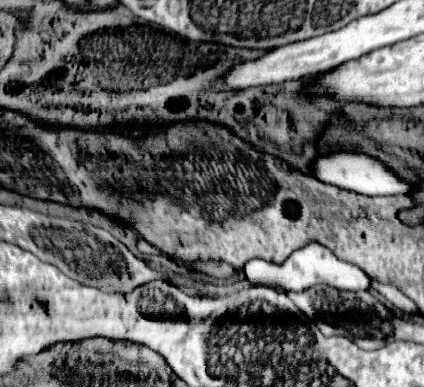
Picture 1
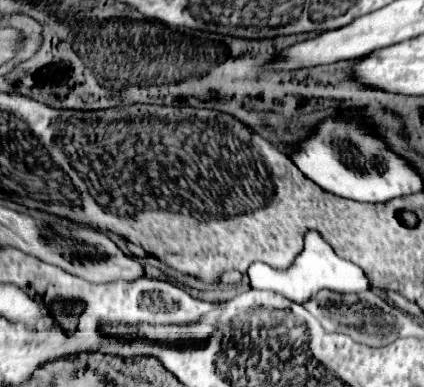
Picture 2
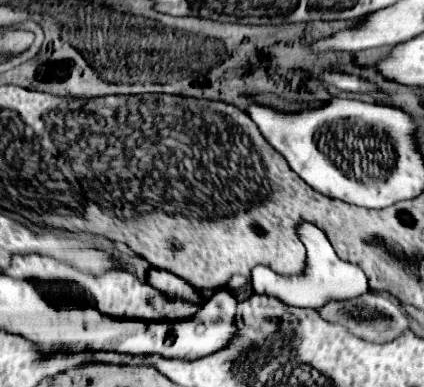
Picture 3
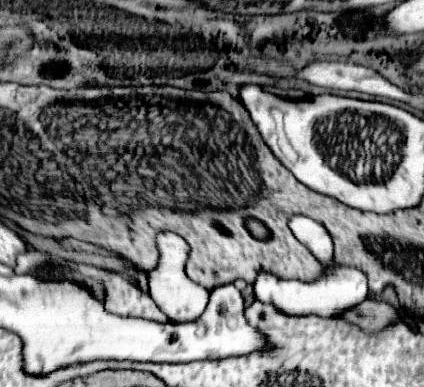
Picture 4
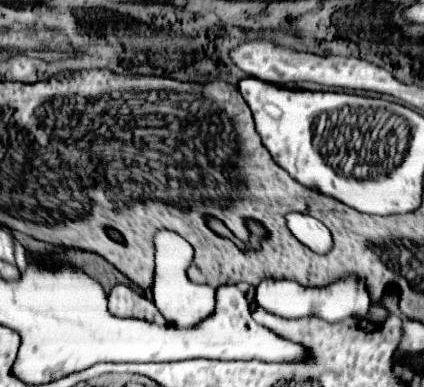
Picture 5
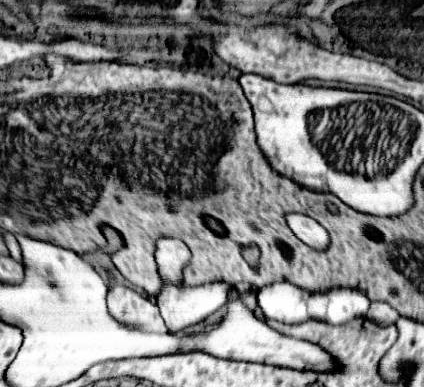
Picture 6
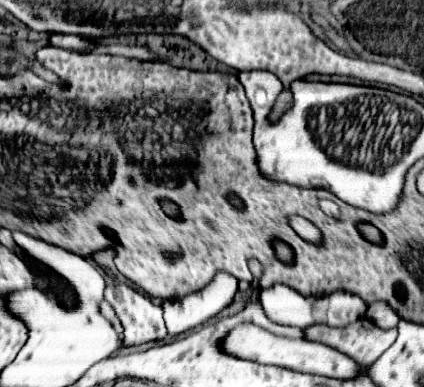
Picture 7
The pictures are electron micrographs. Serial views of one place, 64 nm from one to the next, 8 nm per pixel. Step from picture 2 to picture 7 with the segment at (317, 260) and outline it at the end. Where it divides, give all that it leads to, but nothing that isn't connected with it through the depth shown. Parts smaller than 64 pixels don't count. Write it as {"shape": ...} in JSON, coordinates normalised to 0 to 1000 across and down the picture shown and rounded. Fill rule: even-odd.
{"shape":[[[686,558],[682,563],[684,584],[703,599],[717,620],[741,630],[755,630],[759,625],[759,605],[745,584],[741,584],[731,571],[712,563],[708,558]],[[646,734],[616,749],[611,775],[632,822],[656,837],[726,848],[750,837],[741,817],[741,770],[708,765],[693,744]],[[783,755],[774,765],[774,775],[755,775],[759,791],[759,817],[755,817],[755,837],[774,837],[774,842],[811,842],[811,837],[830,837],[835,822],[849,827],[863,806],[863,786],[849,765],[835,765],[825,755]]]}

